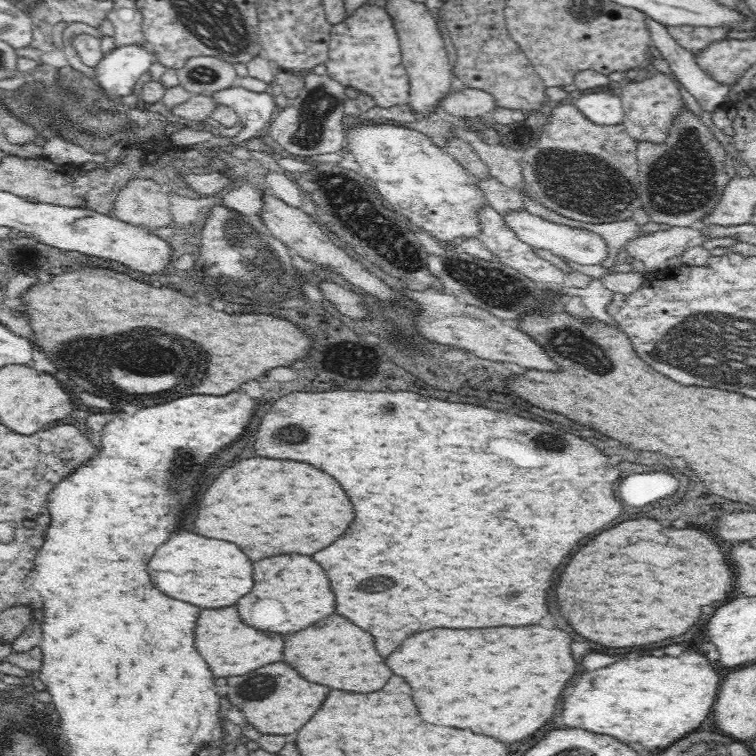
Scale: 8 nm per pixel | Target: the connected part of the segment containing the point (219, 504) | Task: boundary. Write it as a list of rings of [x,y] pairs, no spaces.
[[[242,458],[232,462],[204,486],[204,492],[194,504],[192,528],[206,538],[232,542],[246,554],[246,558],[260,560],[278,554],[310,556],[320,550],[320,546],[328,546],[328,542],[332,542],[332,538],[336,538],[336,534],[348,526],[348,518],[352,518],[352,510],[348,510],[348,498],[344,498],[332,478],[320,474],[320,470],[300,462]]]

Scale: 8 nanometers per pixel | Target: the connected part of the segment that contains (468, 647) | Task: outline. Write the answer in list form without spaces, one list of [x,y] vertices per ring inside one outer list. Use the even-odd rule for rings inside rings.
[[[540,624],[488,630],[434,628],[408,636],[392,654],[388,654],[386,666],[392,674],[402,676],[408,682],[414,706],[424,722],[470,730],[500,742],[516,742],[538,730],[556,712],[556,698],[560,698],[560,690],[566,686],[576,666],[570,656],[570,642],[572,638],[566,632]]]

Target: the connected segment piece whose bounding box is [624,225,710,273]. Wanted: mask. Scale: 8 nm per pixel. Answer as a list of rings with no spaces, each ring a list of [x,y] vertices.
[[[670,227],[646,236],[630,239],[625,242],[624,250],[631,259],[644,262],[648,273],[657,273],[667,269],[667,260],[672,256],[679,257],[684,250],[696,247],[710,238],[701,235],[699,229],[690,227]]]

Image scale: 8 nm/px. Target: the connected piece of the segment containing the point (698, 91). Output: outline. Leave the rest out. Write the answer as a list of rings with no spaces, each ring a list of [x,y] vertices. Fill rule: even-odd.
[[[646,17],[648,30],[651,31],[653,45],[660,51],[662,58],[670,66],[678,81],[696,98],[700,108],[714,114],[728,100],[731,87],[712,81],[694,62],[693,54],[679,46],[667,31],[666,26],[657,24]]]

